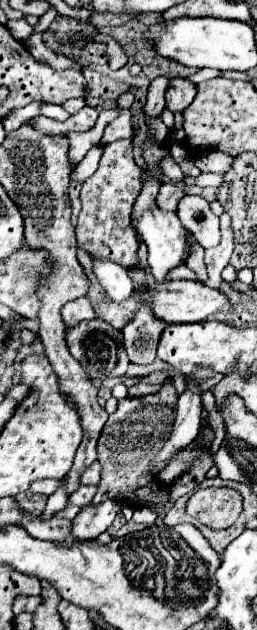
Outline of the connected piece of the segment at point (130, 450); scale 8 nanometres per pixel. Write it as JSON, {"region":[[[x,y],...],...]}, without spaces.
{"region":[[[168,378],[164,382],[164,386],[160,388],[160,392],[156,392],[156,394],[118,400],[118,410],[114,414],[110,414],[110,418],[104,424],[104,430],[100,434],[100,440],[98,440],[98,462],[102,464],[102,480],[98,484],[98,492],[92,500],[94,506],[104,500],[116,500],[116,502],[128,504],[132,508],[148,506],[160,518],[164,518],[180,496],[184,496],[200,486],[200,482],[206,478],[206,474],[212,466],[212,458],[206,448],[202,450],[200,456],[196,456],[192,460],[190,468],[172,484],[160,486],[158,474],[150,470],[152,458],[156,458],[160,454],[160,450],[172,430],[172,422],[176,416],[176,400],[178,400],[178,392],[172,384],[172,378]]]}

